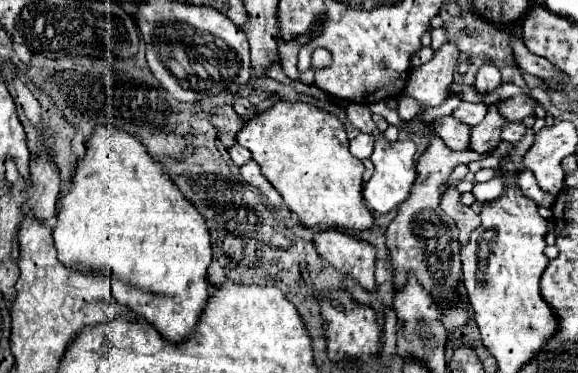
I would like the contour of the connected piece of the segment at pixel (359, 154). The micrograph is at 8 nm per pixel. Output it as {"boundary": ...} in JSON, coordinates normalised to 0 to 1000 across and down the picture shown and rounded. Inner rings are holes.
{"boundary":[[[623,354],[616,370],[606,375],[606,408],[623,429],[637,424],[644,413],[644,402],[647,402],[647,359],[640,365],[640,359]]]}

